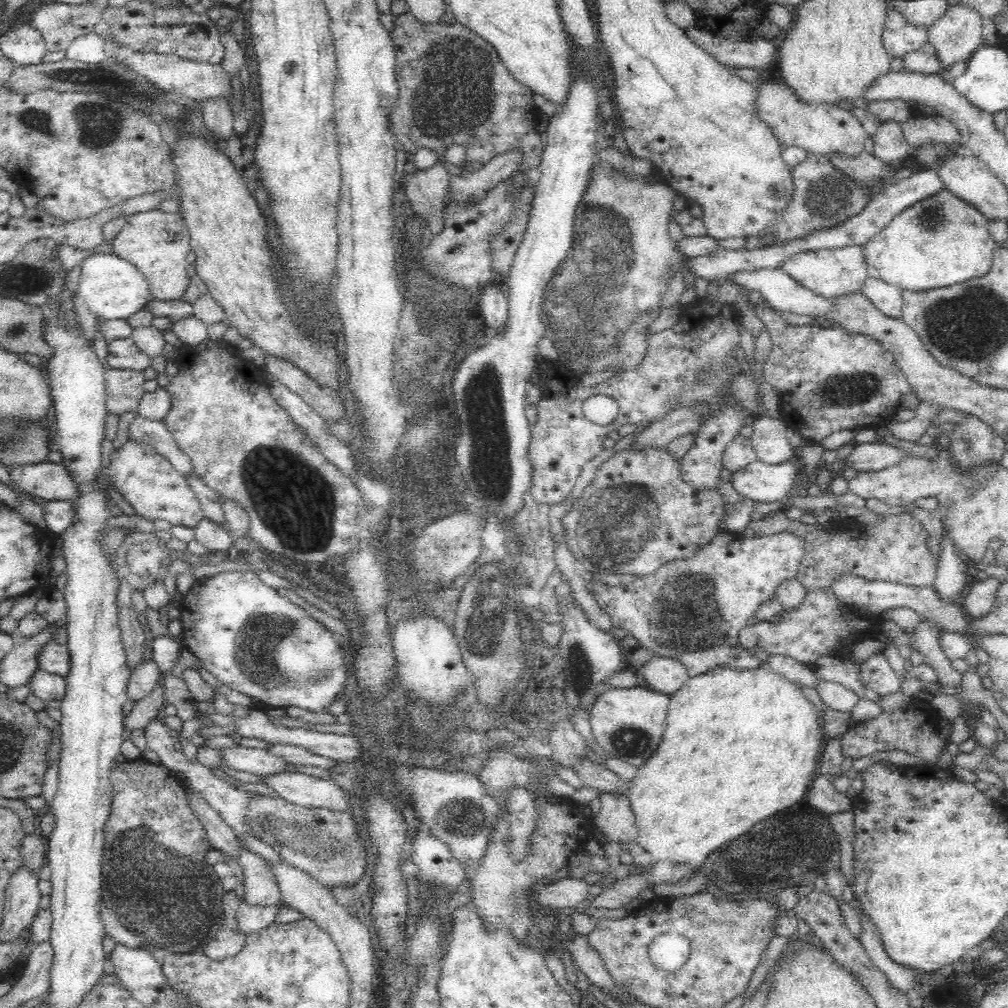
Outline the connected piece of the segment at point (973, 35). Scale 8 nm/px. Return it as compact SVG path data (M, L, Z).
M954 4L948 6L948 10L942 14L940 20L936 20L928 27L929 43L934 45L938 59L940 59L940 73L955 62L968 62L972 54L982 46L982 20L983 17L966 4Z

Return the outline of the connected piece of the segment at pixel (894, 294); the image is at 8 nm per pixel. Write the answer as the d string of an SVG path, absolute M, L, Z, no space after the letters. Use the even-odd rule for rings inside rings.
M869 276L862 284L861 293L882 314L890 318L901 318L903 300L901 290L896 286Z

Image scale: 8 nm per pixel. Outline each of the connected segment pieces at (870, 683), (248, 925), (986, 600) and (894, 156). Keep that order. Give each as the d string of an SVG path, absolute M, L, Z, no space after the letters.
M882 652L872 654L860 663L860 680L865 688L874 690L881 697L900 691L900 678Z
M242 902L236 912L236 933L242 937L248 937L254 932L259 932L262 928L267 928L275 922L276 916L282 908L282 903L272 907L254 907Z
M973 577L960 601L966 608L969 619L977 619L990 612L990 609L994 606L996 592L998 592L1000 584L998 578L990 577L985 580L977 580Z
M897 120L881 121L872 138L873 155L887 164L901 162L912 152Z

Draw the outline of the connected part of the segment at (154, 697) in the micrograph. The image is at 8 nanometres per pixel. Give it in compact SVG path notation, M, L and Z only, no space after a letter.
M160 678L159 683L150 694L135 702L132 712L124 718L123 725L132 731L138 728L143 729L145 726L148 726L150 720L162 716L167 704L164 693L165 686L163 685L163 678Z

